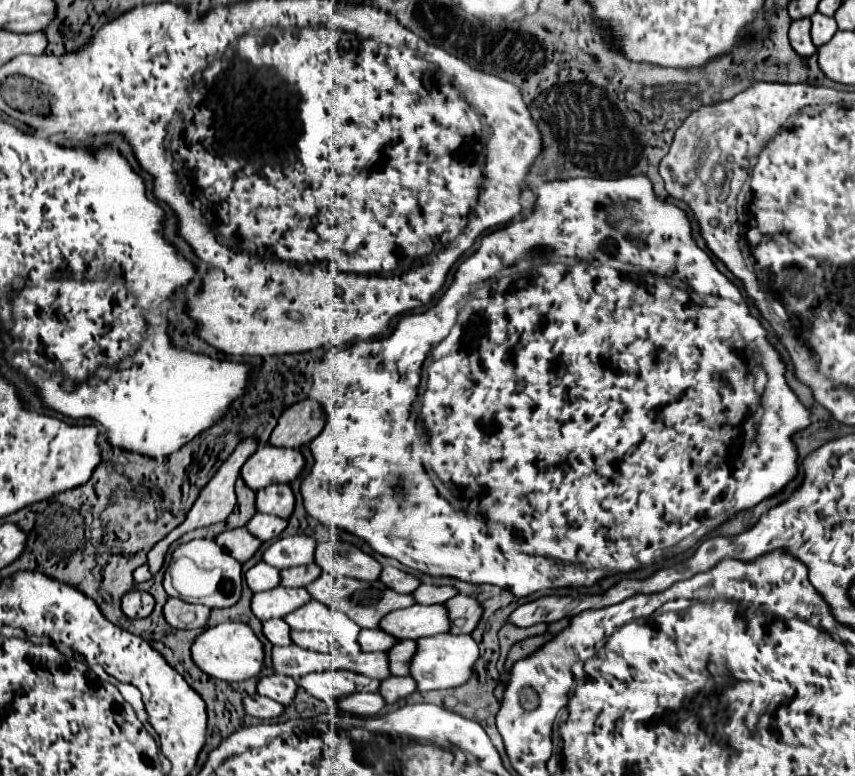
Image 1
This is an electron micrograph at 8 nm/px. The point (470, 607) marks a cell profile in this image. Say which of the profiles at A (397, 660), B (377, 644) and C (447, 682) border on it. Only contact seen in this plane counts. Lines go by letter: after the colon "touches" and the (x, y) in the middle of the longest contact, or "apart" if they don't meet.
A: apart
B: apart
C: touches (460, 633)

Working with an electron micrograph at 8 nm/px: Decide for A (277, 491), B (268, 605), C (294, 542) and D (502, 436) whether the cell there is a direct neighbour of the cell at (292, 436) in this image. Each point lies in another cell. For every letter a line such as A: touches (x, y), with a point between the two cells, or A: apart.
A: apart
B: apart
C: apart
D: touches (324, 414)

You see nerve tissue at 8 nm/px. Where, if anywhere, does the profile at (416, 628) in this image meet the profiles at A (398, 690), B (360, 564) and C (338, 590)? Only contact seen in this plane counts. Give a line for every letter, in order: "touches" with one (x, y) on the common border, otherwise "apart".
A: apart
B: apart
C: touches (395, 610)

